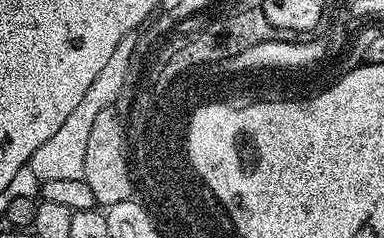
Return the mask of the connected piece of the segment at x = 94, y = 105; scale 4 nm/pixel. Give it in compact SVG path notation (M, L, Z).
M127 34L125 40L117 43L117 49L114 50L105 68L101 68L101 72L97 76L97 80L93 80L93 84L89 84L89 89L85 91L85 96L77 104L77 108L73 108L70 114L61 124L61 128L49 140L45 140L45 144L41 144L41 148L37 148L37 152L33 152L33 156L27 161L27 166L33 170L37 180L41 184L45 180L77 180L82 178L85 172L85 147L89 145L89 135L93 132L93 123L97 120L100 112L112 109L116 105L121 88L124 87L125 76L129 75L131 63L137 58L135 52L135 34Z

